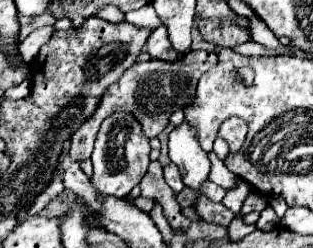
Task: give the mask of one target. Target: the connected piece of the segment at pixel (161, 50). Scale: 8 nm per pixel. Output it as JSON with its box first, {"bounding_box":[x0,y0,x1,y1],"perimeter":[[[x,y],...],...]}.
{"bounding_box":[147,25,181,61],"perimeter":[[[161,25],[157,27],[149,39],[147,39],[147,51],[153,59],[163,59],[163,61],[177,61],[181,55],[173,49],[169,35],[167,35],[167,27]]]}

